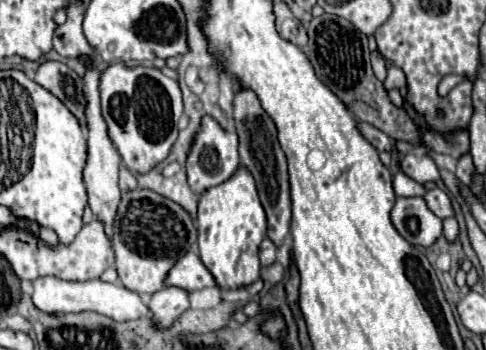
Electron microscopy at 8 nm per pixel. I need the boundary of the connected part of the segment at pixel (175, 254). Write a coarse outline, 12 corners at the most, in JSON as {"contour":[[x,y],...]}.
{"contour":[[122,195],[112,247],[122,285],[152,295],[196,243],[178,203]]}

